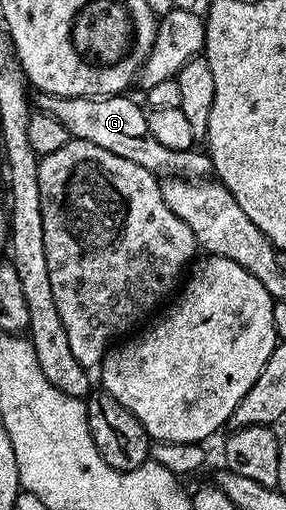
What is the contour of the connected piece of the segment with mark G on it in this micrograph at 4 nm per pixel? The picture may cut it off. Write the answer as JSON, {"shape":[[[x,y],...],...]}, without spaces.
{"shape":[[[40,94],[38,110],[44,115],[57,117],[61,125],[65,125],[68,136],[81,141],[89,141],[93,145],[101,145],[101,149],[109,149],[109,153],[117,153],[117,157],[125,157],[146,171],[159,177],[178,177],[203,181],[212,174],[211,158],[199,149],[190,151],[174,151],[165,149],[153,133],[149,133],[147,111],[138,107],[126,94],[105,95],[96,97],[61,97],[60,95]]]}

